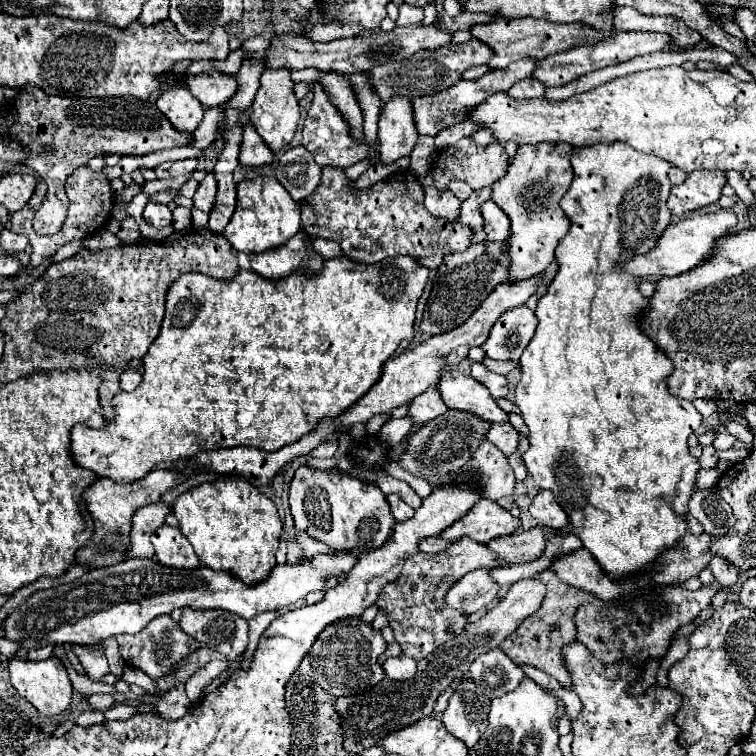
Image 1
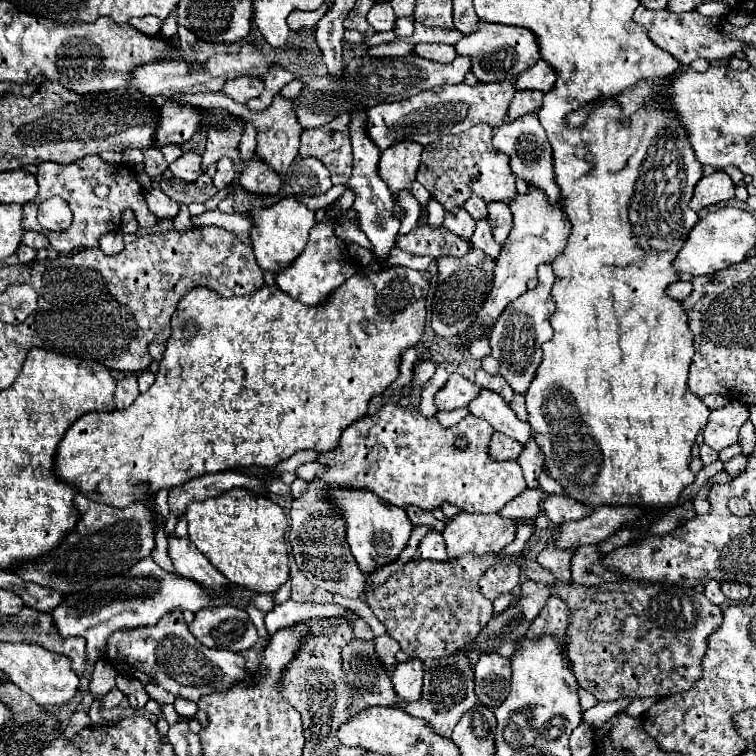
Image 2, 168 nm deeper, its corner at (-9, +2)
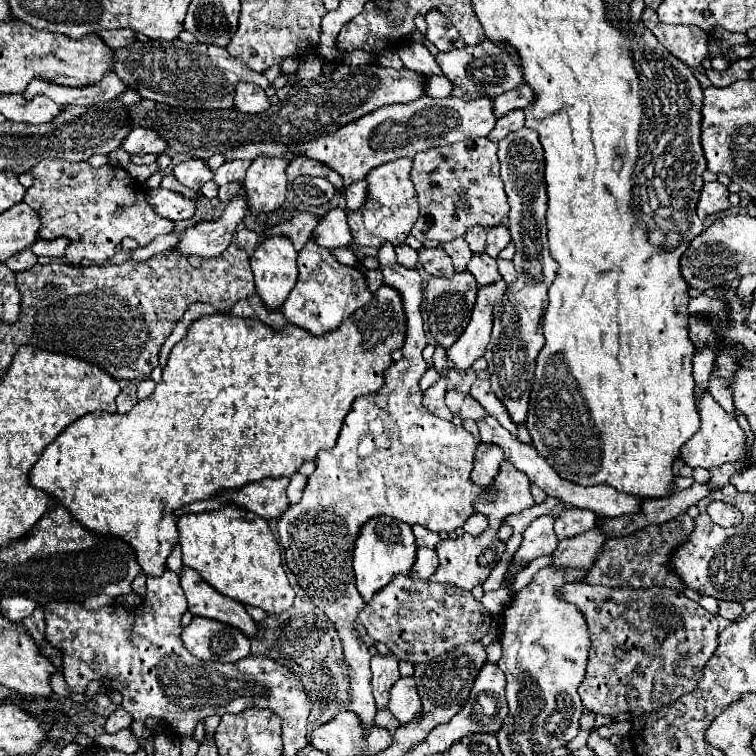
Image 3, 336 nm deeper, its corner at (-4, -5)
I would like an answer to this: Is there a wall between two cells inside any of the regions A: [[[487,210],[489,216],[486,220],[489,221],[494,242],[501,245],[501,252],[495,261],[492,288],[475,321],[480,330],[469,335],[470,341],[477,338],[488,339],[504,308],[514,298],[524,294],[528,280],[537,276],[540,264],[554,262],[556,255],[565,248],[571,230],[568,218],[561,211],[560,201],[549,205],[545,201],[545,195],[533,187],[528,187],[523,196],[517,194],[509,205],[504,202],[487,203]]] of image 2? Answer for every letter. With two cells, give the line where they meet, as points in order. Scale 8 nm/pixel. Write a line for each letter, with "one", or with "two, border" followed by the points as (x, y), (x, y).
A: two, border (509, 205), (512, 215), (512, 227), (501, 245)

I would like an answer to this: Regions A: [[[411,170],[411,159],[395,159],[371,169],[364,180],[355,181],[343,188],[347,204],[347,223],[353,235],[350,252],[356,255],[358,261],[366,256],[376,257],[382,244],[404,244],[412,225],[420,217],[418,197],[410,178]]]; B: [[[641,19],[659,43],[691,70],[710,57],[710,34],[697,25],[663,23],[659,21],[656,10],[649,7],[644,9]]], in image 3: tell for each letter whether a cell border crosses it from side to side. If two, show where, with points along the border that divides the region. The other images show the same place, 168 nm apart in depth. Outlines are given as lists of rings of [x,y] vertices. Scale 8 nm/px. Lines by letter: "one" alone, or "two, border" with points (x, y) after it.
A: two, border (364, 180), (366, 181), (366, 199), (357, 209), (346, 210)
B: one

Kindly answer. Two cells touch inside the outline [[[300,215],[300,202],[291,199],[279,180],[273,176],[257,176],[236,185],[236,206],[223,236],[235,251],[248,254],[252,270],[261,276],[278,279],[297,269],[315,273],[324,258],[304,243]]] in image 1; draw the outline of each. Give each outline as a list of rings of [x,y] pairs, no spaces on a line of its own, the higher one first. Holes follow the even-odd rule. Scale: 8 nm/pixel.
[[[257,176],[236,185],[236,206],[223,236],[235,251],[245,254],[266,252],[285,244],[300,232],[300,215],[300,202],[291,199],[279,180],[273,176]]]
[[[300,231],[278,248],[248,254],[252,270],[270,279],[283,278],[297,269],[315,273],[320,270],[324,258],[308,247],[304,239],[305,233]]]

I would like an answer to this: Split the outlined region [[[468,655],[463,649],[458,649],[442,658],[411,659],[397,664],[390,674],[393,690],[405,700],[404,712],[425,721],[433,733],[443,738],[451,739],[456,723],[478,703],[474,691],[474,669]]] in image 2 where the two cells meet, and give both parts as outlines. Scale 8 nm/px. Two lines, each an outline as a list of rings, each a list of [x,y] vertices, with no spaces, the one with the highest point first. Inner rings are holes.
[[[458,649],[448,656],[427,658],[423,661],[424,676],[420,699],[403,705],[404,712],[425,721],[425,725],[429,726],[433,733],[443,738],[451,739],[456,723],[478,703],[474,691],[474,669],[470,665],[468,655],[463,649]]]
[[[411,659],[396,665],[390,674],[393,690],[405,703],[414,703],[420,699],[423,687],[423,661]]]

